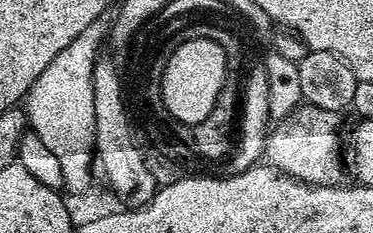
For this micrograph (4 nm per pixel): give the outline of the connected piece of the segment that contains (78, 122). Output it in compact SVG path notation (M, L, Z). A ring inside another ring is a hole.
M102 22L92 23L47 65L36 78L25 98L30 130L43 141L62 168L64 190L73 195L88 191L95 171L94 148L94 63L99 58L101 39L107 29Z

